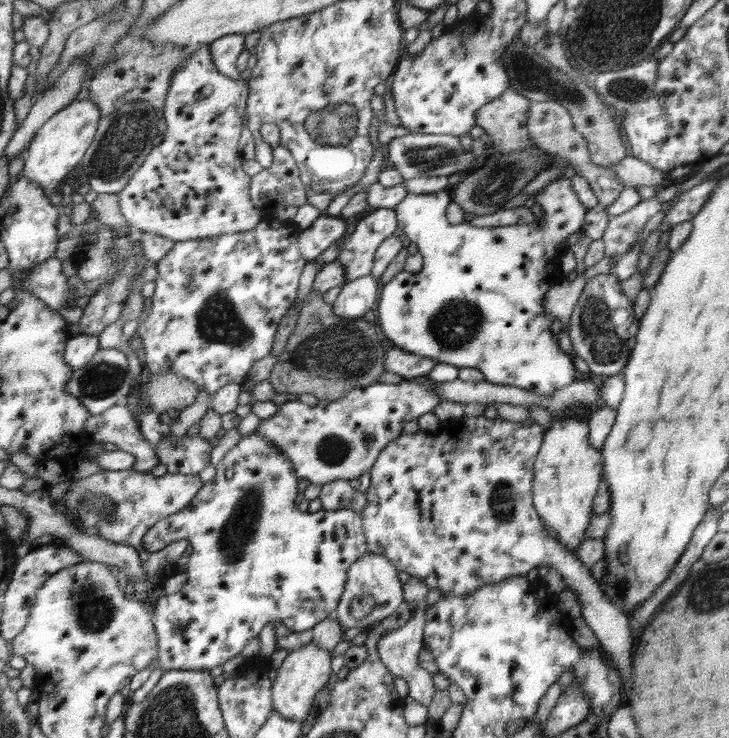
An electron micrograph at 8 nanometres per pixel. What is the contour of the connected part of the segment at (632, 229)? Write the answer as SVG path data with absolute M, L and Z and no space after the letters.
M656 196L641 200L636 206L609 219L602 236L605 256L617 257L617 260L629 251L636 242L646 222L652 218L664 204Z

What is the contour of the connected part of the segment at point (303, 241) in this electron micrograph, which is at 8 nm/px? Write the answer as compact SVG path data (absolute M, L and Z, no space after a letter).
M320 215L308 229L301 231L299 250L304 258L314 261L332 242L345 233L346 223L338 217Z

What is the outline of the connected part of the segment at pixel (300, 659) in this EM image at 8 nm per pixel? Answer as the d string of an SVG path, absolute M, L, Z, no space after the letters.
M310 642L296 650L289 651L282 665L277 670L277 677L274 680L276 686L272 686L272 702L276 702L275 711L287 719L304 720L308 716L310 708L312 708L312 702L314 702L316 692L328 682L330 674L332 672L330 672L330 652L328 650L324 650L322 647Z

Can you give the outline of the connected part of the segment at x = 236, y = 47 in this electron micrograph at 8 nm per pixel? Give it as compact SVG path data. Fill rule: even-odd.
M245 33L230 34L214 40L210 45L210 55L218 71L231 79L239 81L241 72L237 69L236 61L244 52Z

